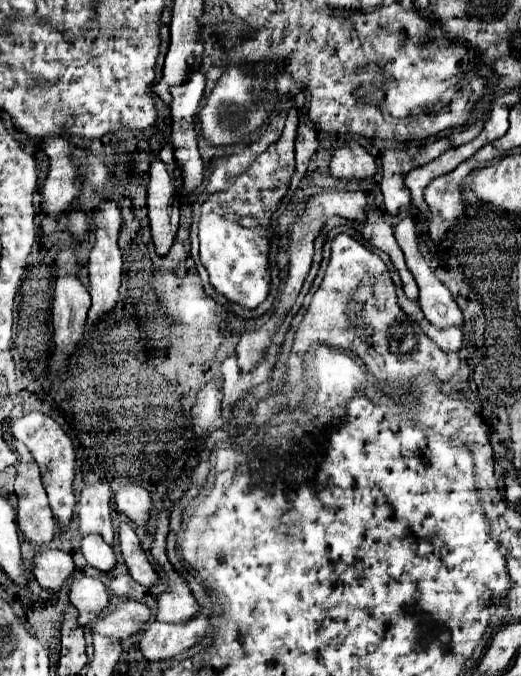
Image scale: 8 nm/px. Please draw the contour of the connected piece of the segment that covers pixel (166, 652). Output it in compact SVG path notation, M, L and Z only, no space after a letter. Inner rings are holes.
M208 610L208 614L206 614L206 612L200 612L194 620L182 622L182 624L164 624L164 622L158 622L158 620L156 620L156 622L148 622L146 628L144 628L142 640L140 640L140 650L142 650L142 654L144 654L148 660L166 660L166 658L174 658L174 656L182 654L184 650L196 646L196 644L206 636L208 616L210 616L210 610Z

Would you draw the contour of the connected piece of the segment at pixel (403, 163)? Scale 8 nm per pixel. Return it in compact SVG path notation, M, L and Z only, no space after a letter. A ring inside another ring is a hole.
M478 120L478 122L474 122L472 126L466 126L460 134L450 134L450 136L446 136L446 138L440 138L440 140L436 140L436 142L432 142L432 144L426 144L426 146L420 146L420 148L410 148L410 150L394 150L394 148L392 148L392 150L384 150L384 154L382 154L384 174L382 174L382 184L380 184L380 186L382 186L386 210L396 216L398 210L402 210L402 208L406 208L406 206L412 204L410 190L404 188L404 176L406 176L412 168L422 166L422 164L426 164L426 162L438 158L440 154L444 154L444 152L450 150L450 148L456 148L456 146L460 146L460 144L466 144L466 142L474 140L474 138L480 134L482 126L484 126L484 120Z

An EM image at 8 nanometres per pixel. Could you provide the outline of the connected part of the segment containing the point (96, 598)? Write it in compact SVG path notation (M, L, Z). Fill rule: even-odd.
M76 576L70 586L70 602L80 612L78 622L86 626L92 620L96 620L104 608L108 608L110 594L100 580L88 576Z

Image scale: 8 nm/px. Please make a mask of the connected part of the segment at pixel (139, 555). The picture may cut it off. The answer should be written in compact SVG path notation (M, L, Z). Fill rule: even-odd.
M120 524L120 532L118 532L118 540L120 540L120 548L122 548L122 556L126 560L126 566L132 574L132 578L142 584L142 586L154 586L158 584L158 574L154 570L154 566L150 564L146 552L140 546L138 536L134 534L130 524Z

